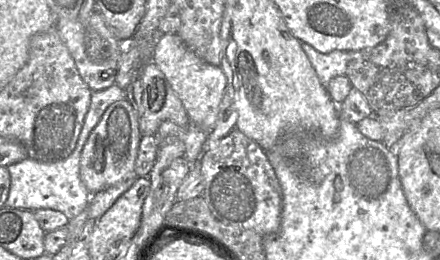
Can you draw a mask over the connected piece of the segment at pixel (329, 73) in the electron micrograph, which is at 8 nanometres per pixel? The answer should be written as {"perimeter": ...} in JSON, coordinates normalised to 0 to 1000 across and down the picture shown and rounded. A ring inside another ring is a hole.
{"perimeter":[[[684,162],[682,173],[736,338],[755,300],[786,288],[791,200],[761,192],[736,208],[693,162]]]}

